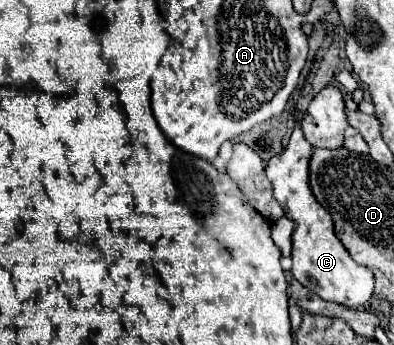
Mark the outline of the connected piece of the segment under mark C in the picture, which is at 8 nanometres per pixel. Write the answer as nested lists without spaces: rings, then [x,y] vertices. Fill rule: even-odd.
[[[296,126],[293,135],[289,139],[289,145],[285,151],[277,157],[273,157],[265,171],[273,185],[275,199],[283,207],[285,217],[289,217],[297,227],[293,231],[293,277],[319,295],[323,301],[341,303],[351,309],[359,309],[373,297],[373,275],[367,267],[355,263],[347,249],[341,245],[341,241],[335,235],[331,215],[317,203],[317,199],[311,193],[309,187],[309,159],[311,159],[313,147],[303,139],[301,127]]]

